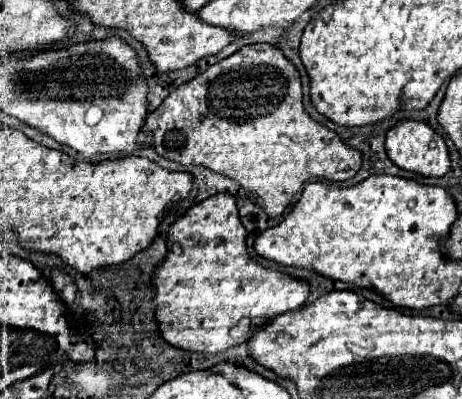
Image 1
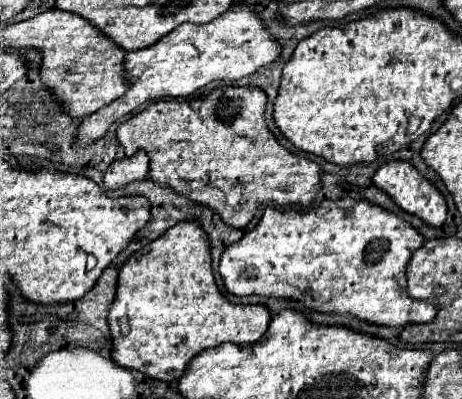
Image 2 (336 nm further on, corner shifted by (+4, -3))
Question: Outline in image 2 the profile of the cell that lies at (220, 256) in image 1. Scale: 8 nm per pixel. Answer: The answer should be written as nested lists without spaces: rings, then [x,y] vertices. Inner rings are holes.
[[[176,224],[176,226],[172,226],[162,238],[156,238],[156,240],[150,242],[146,248],[138,250],[136,254],[132,254],[132,256],[126,260],[126,264],[122,266],[120,276],[118,276],[116,298],[114,298],[114,302],[112,302],[110,310],[108,310],[108,318],[106,318],[106,320],[108,320],[108,326],[110,326],[110,334],[112,334],[112,358],[114,358],[114,362],[118,362],[118,364],[122,364],[122,366],[126,366],[126,368],[140,370],[142,374],[146,374],[146,376],[152,378],[152,380],[172,382],[172,380],[178,380],[178,378],[184,374],[186,364],[188,364],[196,354],[200,354],[202,350],[220,346],[220,344],[224,344],[224,342],[232,342],[232,344],[240,344],[240,346],[242,346],[242,344],[254,344],[254,342],[258,342],[258,340],[264,336],[264,332],[266,332],[266,328],[268,328],[268,322],[270,322],[270,312],[268,312],[262,304],[248,304],[248,306],[244,306],[244,304],[232,304],[232,302],[228,302],[228,300],[220,294],[220,290],[218,290],[216,282],[214,282],[214,276],[212,276],[212,268],[210,268],[210,248],[208,248],[208,246],[210,246],[210,244],[208,244],[208,240],[206,240],[206,232],[202,232],[202,228],[198,228],[198,224]]]

